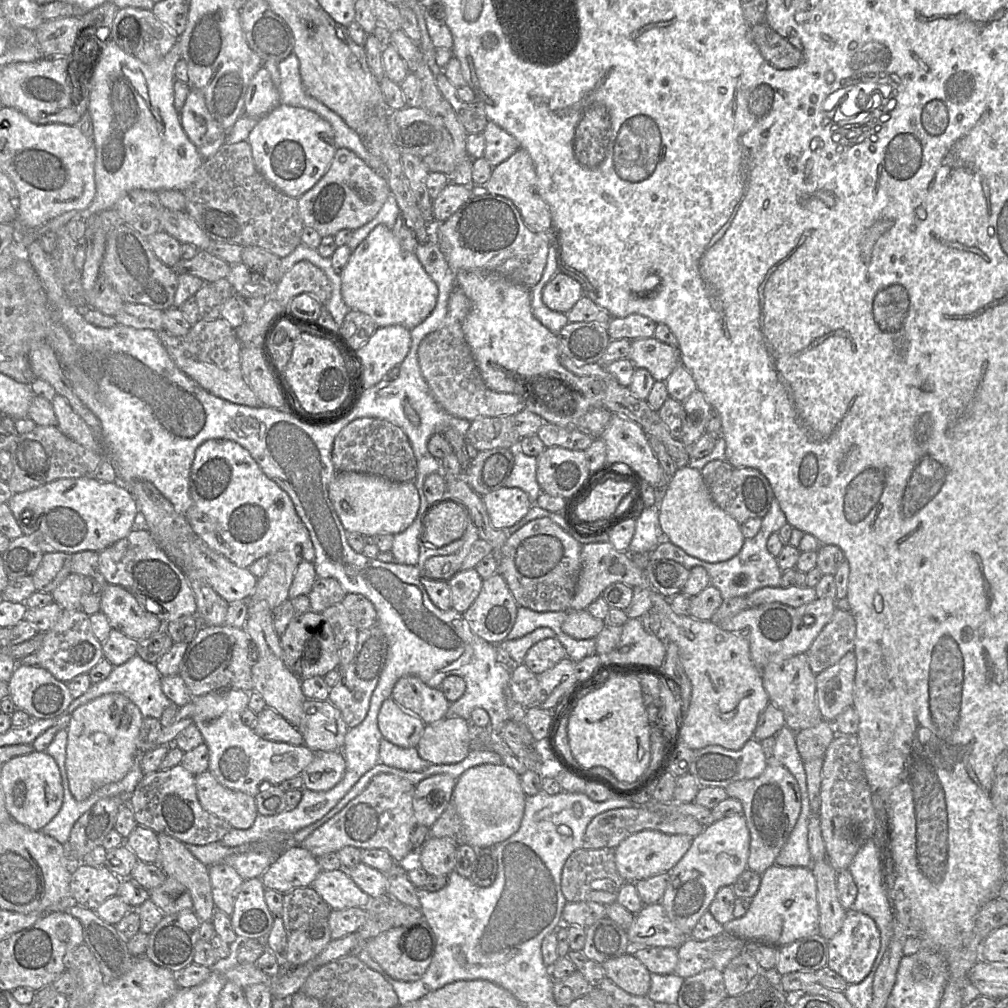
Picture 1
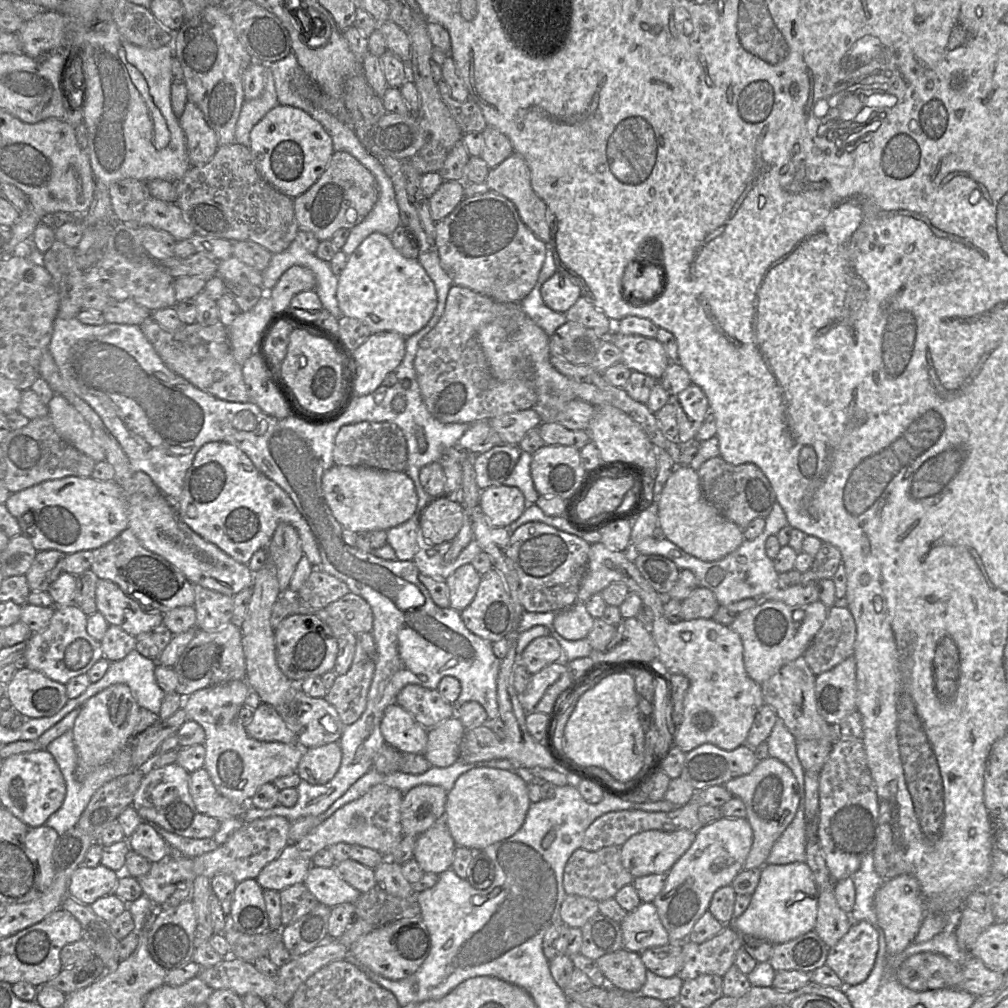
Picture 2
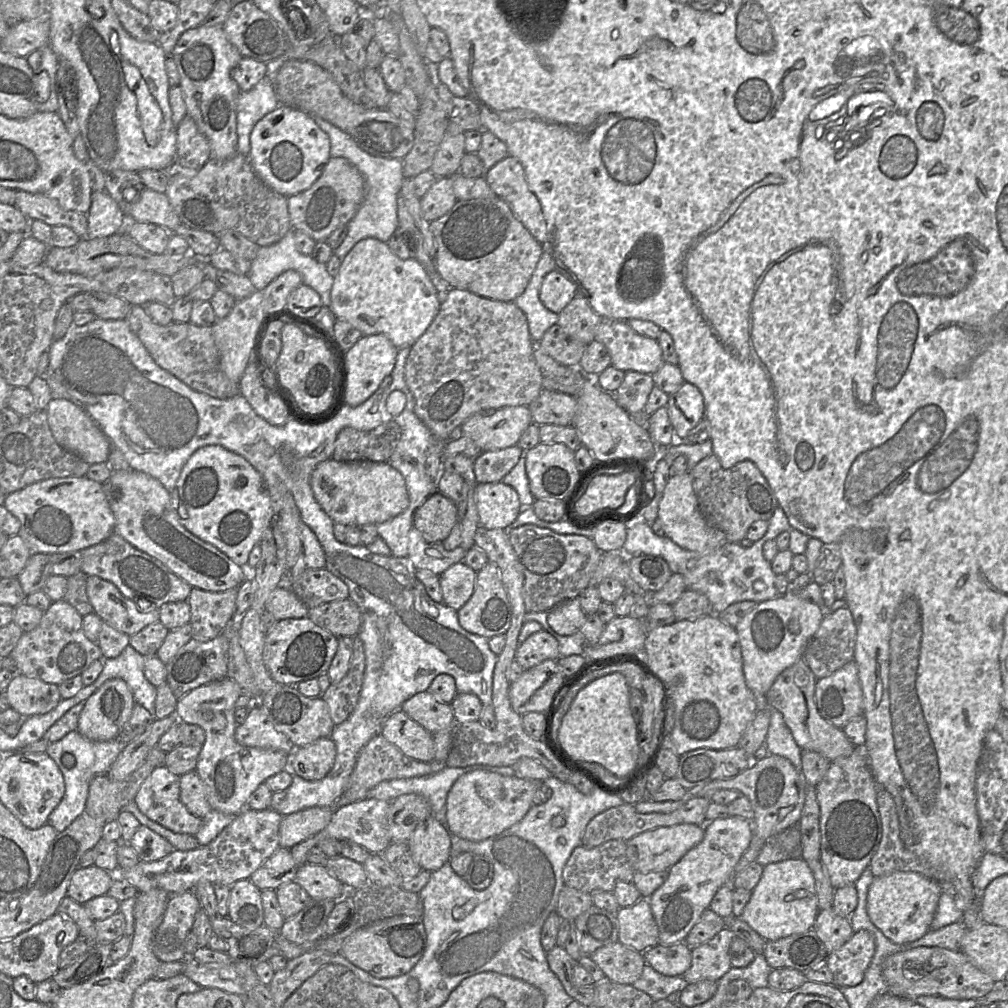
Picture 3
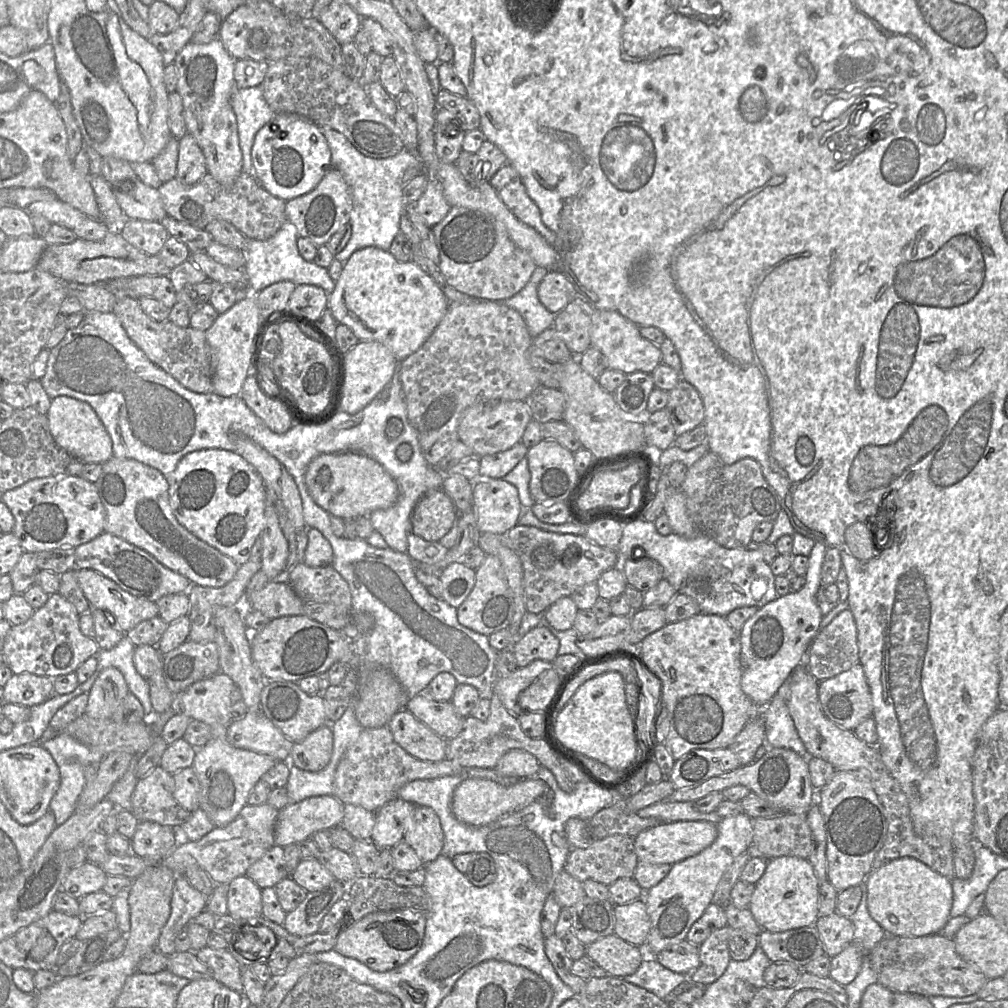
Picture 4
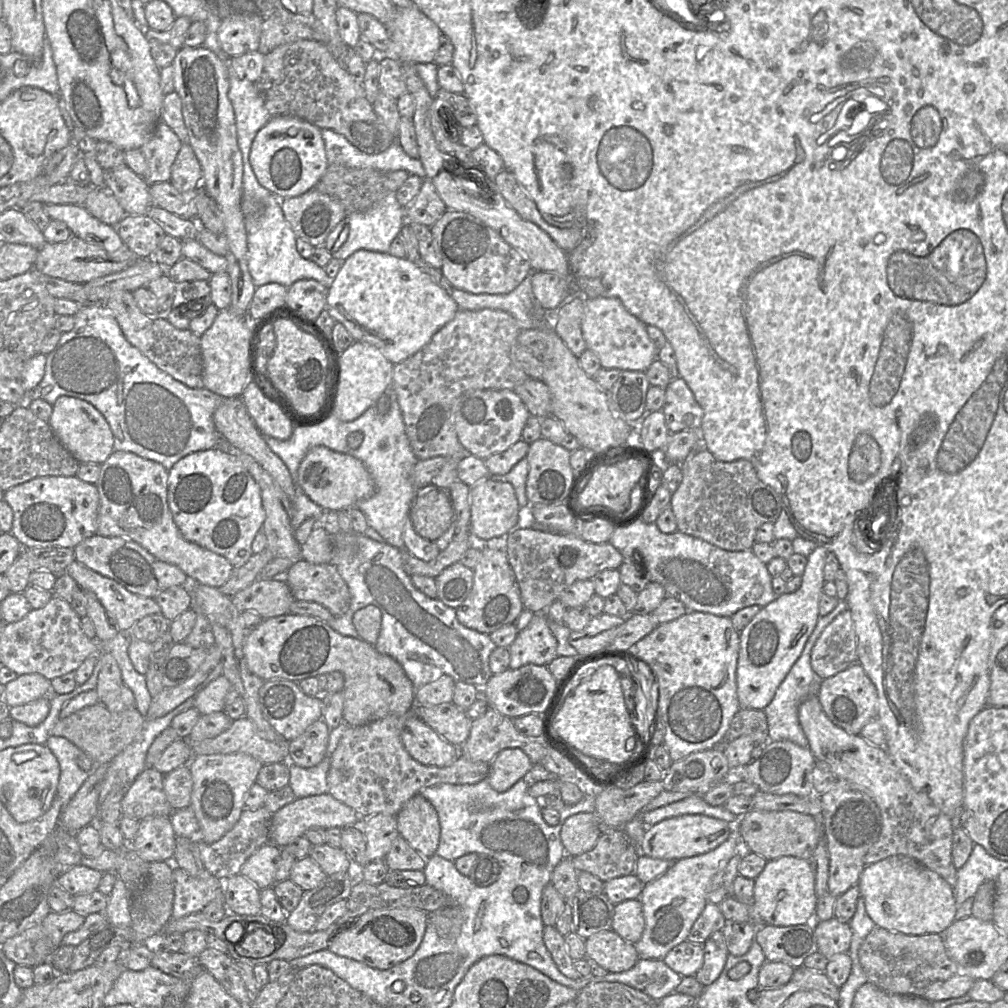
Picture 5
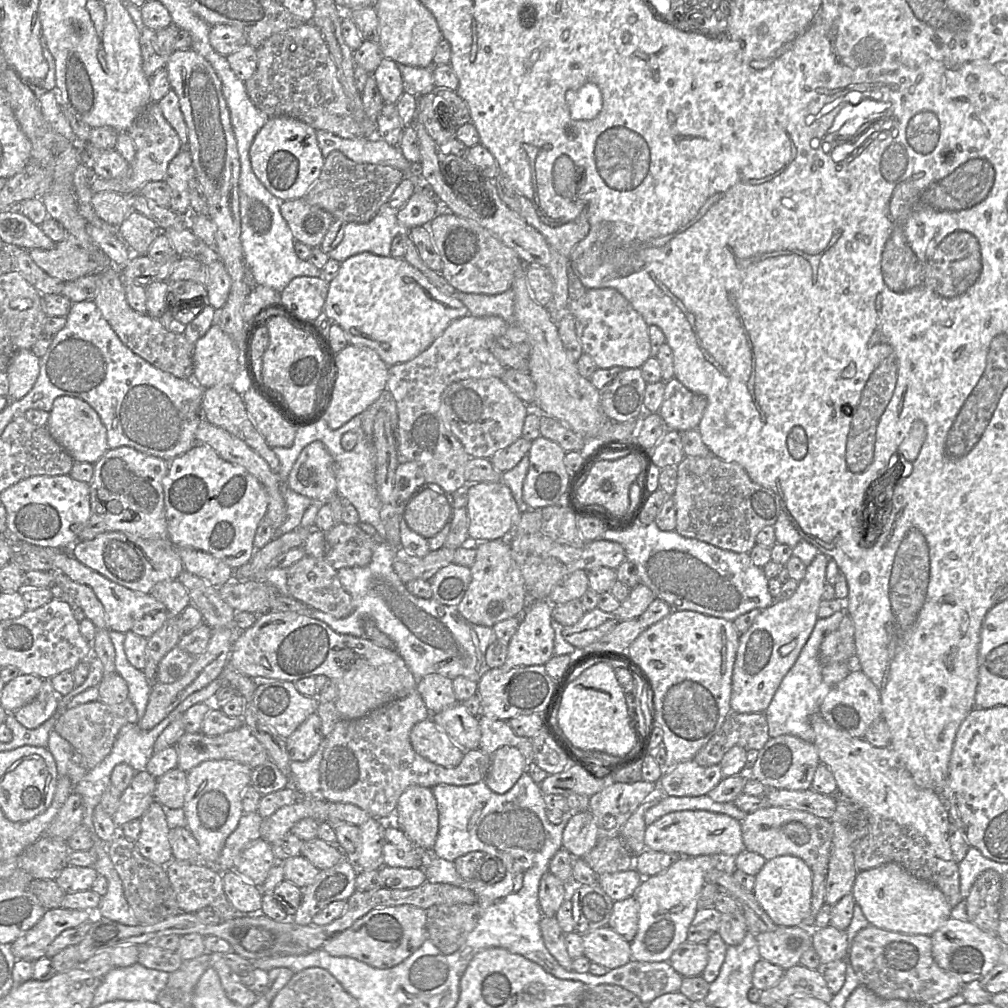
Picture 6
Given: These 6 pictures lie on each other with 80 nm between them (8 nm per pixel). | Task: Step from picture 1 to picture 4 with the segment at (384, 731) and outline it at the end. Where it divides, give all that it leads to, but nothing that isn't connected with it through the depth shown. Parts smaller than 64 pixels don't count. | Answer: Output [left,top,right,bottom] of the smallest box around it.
[387,712,447,762]

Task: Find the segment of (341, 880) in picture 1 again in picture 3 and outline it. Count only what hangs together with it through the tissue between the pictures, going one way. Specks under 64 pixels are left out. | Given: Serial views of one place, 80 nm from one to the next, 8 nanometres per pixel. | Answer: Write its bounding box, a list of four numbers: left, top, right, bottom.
[294,864,348,900]

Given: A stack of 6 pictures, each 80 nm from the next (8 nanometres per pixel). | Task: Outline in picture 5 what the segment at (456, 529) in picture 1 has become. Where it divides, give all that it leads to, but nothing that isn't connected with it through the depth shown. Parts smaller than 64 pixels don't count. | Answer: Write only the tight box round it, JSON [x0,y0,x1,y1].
[409,485,455,541]

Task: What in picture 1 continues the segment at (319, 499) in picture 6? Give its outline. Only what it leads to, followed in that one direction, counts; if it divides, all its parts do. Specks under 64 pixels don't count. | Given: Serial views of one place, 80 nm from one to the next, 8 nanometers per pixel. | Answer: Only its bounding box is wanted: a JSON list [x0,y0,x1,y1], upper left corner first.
[328,472,420,536]

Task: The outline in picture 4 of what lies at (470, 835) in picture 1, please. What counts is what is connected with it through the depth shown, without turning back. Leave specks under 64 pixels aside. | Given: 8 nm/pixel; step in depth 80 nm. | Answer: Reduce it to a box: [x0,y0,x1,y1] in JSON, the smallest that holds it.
[451,777,549,826]

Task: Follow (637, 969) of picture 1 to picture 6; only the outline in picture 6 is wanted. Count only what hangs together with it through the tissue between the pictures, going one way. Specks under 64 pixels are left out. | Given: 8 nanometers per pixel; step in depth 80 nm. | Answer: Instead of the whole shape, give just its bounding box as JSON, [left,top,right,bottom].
[582,926,632,970]

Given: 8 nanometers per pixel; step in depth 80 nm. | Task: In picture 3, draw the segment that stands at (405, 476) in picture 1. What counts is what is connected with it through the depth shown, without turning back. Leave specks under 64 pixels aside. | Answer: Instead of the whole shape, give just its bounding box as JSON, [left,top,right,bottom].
[332,421,401,462]

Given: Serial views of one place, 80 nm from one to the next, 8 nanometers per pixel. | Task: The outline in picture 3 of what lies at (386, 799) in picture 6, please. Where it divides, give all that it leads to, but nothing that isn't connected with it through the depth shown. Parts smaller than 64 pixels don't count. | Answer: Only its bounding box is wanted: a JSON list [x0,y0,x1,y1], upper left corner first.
[347,732,445,790]

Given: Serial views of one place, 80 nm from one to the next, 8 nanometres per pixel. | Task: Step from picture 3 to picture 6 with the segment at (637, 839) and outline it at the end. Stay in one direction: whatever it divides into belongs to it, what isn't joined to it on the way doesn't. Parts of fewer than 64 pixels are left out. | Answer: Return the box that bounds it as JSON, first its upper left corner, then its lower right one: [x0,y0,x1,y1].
[644,810,745,858]

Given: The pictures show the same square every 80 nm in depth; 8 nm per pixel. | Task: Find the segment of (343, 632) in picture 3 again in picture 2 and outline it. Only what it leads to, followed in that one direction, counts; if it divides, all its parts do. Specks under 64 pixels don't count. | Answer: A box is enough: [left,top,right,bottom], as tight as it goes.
[324,592,374,635]

